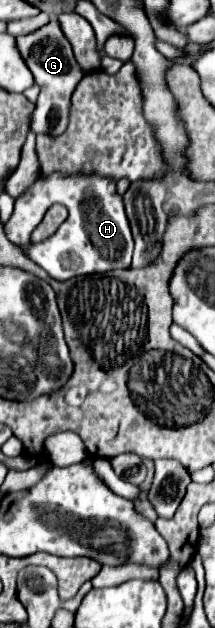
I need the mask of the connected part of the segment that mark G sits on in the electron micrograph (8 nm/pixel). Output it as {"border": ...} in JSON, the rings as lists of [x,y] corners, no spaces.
{"border":[[[52,18],[46,26],[16,38],[18,50],[30,68],[34,82],[40,86],[40,96],[36,102],[34,118],[32,118],[32,130],[34,132],[44,132],[44,134],[54,134],[60,136],[60,132],[66,130],[68,124],[68,108],[70,108],[70,96],[78,82],[82,80],[82,70],[74,60],[72,46],[66,40],[60,24],[56,18]]]}

